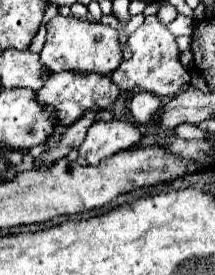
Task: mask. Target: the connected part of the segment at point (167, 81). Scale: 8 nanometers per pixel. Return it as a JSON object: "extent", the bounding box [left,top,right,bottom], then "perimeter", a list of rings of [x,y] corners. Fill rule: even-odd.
{"extent":[116,16,190,96],"perimeter":[[[146,16],[143,24],[130,35],[128,44],[132,51],[130,60],[124,60],[116,70],[116,84],[122,90],[146,90],[156,96],[176,96],[190,82],[188,70],[178,60],[176,38],[156,16]]]}

